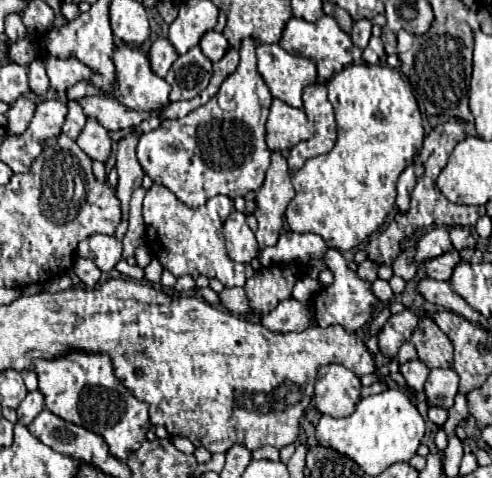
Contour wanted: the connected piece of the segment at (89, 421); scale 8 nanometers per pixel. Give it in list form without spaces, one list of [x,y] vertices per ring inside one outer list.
[[[68,352],[64,360],[36,360],[38,390],[46,398],[46,408],[66,422],[84,426],[104,438],[112,456],[126,460],[146,440],[148,404],[136,400],[114,376],[108,356],[88,356],[86,352]]]

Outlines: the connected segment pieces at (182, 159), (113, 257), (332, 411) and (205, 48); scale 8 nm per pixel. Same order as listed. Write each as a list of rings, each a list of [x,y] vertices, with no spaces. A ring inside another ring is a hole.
[[[246,38],[240,46],[240,64],[218,94],[184,118],[164,120],[158,130],[140,136],[136,156],[154,184],[166,186],[188,208],[222,194],[228,198],[246,196],[262,186],[270,166],[266,146],[266,118],[272,94],[256,66],[256,40]]]
[[[96,234],[80,244],[78,256],[92,258],[102,272],[110,272],[122,260],[122,242],[116,236]]]
[[[340,364],[320,368],[316,378],[316,408],[328,416],[350,416],[360,400],[360,378]]]
[[[210,30],[210,32],[206,32],[206,34],[202,36],[200,48],[202,48],[202,52],[204,52],[212,62],[218,62],[218,60],[230,50],[230,44],[228,44],[228,40],[224,38],[222,32]]]

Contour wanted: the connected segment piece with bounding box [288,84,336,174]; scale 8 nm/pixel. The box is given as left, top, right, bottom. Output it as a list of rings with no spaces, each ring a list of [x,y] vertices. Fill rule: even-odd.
[[[324,84],[308,86],[303,92],[302,99],[304,112],[315,124],[315,134],[310,140],[300,142],[290,150],[288,156],[290,174],[302,168],[308,158],[316,154],[326,154],[336,144],[336,122],[334,122],[332,104],[328,102],[326,96],[326,86]],[[312,94],[316,94],[316,98],[312,98]]]

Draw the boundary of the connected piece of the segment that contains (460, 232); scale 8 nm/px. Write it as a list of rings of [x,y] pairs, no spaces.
[[[452,228],[450,230],[450,240],[452,240],[456,250],[474,246],[474,238],[472,238],[472,230],[470,228]]]

